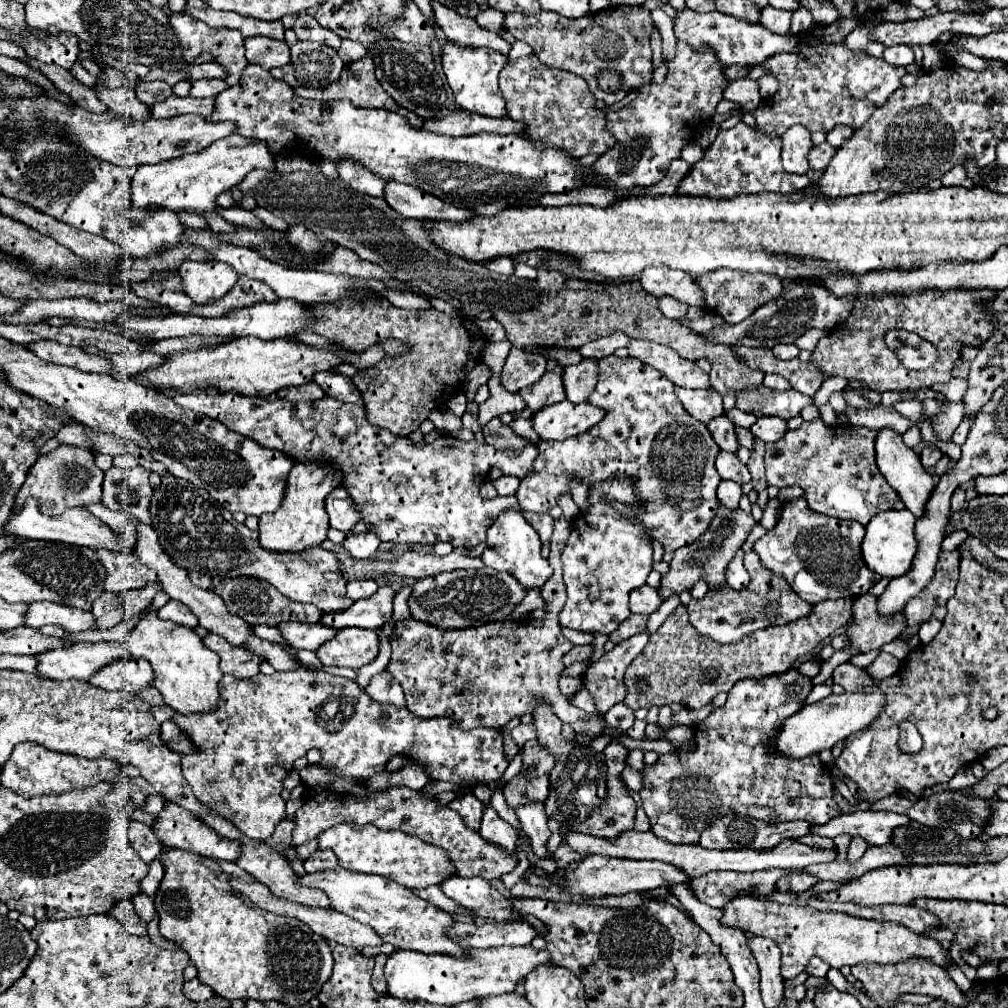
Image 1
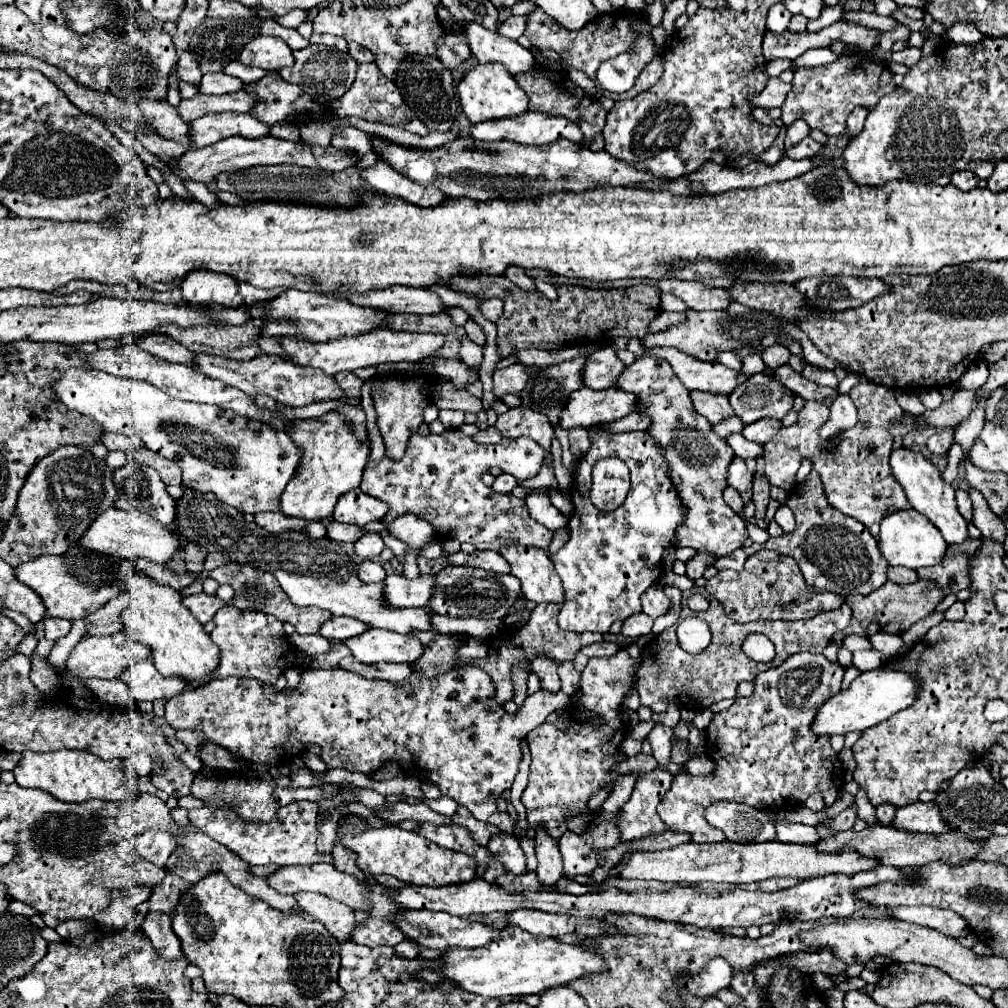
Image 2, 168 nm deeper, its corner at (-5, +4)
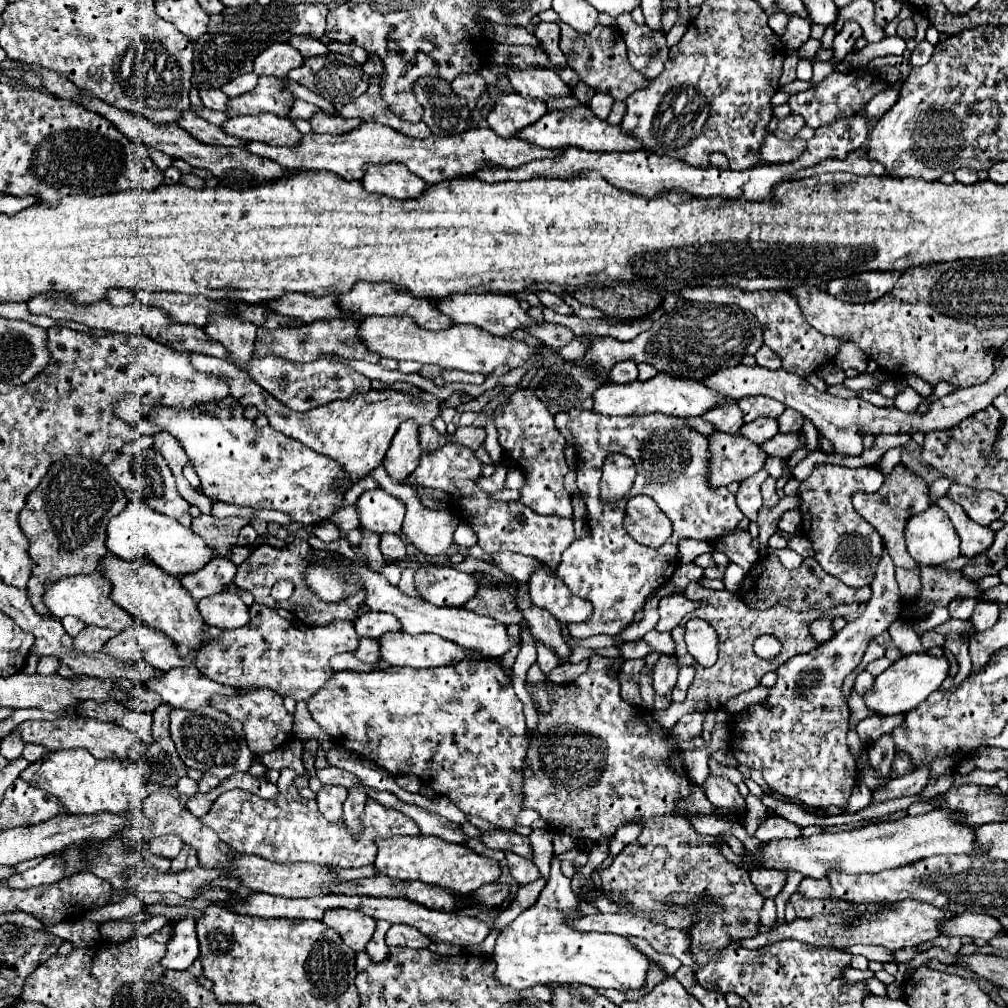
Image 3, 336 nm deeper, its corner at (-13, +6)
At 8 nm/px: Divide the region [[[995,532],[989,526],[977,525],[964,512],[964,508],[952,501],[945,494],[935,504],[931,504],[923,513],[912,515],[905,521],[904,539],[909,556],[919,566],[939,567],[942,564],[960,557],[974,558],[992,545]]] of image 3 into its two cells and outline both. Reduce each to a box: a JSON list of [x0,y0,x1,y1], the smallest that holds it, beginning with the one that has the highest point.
[[935,494,995,558],[904,504,961,567]]

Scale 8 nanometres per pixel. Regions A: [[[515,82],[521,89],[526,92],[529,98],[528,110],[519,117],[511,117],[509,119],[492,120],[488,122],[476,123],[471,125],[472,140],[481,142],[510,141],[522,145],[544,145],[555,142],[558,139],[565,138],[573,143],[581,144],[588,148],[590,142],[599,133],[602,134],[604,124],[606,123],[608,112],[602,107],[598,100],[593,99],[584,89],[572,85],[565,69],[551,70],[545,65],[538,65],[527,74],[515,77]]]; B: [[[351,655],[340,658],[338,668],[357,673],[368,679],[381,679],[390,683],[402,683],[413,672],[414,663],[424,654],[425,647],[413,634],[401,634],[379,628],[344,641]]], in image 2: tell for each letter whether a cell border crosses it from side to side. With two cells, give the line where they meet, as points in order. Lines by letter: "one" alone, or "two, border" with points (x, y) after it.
A: two, border (529, 111), (534, 110), (561, 115), (571, 120), (583, 134), (582, 144)
B: two, border (351, 655), (365, 663), (408, 661), (413, 664)

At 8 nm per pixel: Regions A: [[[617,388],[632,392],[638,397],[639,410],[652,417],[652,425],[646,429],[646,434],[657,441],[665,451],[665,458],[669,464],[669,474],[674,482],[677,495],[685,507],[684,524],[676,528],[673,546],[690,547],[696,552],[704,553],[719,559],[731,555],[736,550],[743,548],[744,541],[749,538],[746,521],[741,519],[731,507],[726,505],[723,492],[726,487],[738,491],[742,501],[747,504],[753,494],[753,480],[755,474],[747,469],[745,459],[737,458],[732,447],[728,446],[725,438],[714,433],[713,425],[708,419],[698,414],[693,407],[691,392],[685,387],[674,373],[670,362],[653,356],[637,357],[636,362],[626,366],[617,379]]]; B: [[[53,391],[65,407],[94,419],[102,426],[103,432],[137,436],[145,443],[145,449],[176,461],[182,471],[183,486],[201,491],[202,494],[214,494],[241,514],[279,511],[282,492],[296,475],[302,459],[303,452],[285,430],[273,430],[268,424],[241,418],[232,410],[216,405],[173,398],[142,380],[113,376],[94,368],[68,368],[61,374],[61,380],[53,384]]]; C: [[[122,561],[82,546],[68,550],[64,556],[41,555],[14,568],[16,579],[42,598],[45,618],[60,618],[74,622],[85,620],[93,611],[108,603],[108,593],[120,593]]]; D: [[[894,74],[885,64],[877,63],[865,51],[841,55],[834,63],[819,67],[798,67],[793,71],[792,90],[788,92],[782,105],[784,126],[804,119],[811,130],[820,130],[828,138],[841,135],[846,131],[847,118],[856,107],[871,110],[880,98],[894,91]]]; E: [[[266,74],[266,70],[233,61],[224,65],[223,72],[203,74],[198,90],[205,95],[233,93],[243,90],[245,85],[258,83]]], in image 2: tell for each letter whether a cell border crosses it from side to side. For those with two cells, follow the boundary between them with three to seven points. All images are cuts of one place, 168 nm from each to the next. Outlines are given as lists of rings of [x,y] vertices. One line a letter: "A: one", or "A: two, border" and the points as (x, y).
A: two, border (736, 458), (727, 468), (726, 479), (729, 486)
B: one
C: one
D: one
E: two, border (222, 72), (237, 77), (244, 86)

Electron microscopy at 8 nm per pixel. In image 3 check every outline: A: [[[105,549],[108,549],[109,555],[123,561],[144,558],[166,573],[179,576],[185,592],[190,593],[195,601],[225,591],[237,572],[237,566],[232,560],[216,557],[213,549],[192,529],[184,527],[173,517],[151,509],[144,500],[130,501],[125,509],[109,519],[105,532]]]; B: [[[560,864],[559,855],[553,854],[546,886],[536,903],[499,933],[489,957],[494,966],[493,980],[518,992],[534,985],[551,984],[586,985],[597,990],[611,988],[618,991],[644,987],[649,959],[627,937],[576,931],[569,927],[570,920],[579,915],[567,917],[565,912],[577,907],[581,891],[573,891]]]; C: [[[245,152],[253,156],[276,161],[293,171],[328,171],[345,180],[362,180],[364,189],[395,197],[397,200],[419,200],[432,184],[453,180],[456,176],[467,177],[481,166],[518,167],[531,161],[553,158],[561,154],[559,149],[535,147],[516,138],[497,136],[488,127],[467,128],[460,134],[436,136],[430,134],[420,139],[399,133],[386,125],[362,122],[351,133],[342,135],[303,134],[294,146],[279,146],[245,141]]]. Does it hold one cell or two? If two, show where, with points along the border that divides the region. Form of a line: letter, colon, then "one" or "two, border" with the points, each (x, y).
A: two, border (215, 556), (195, 571), (185, 572), (179, 576)
B: one
C: two, border (362, 179), (363, 172), (370, 164), (400, 162), (416, 175), (433, 183)

